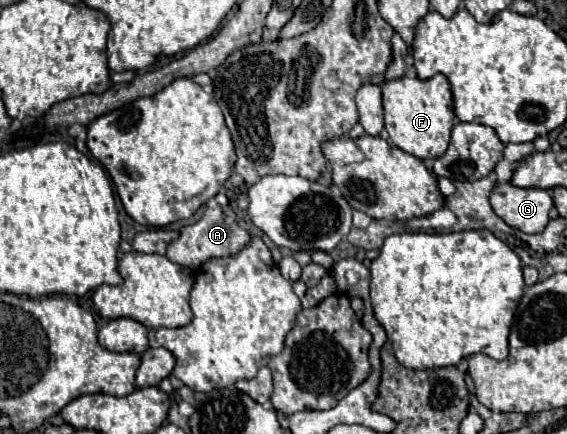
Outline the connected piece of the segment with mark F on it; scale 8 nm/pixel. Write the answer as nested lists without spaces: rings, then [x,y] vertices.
[[[436,74],[430,80],[404,76],[400,80],[386,82],[382,86],[382,100],[386,132],[394,146],[412,156],[418,156],[420,160],[438,158],[446,152],[450,144],[450,130],[454,126],[456,116],[452,110],[450,82],[442,74]]]

